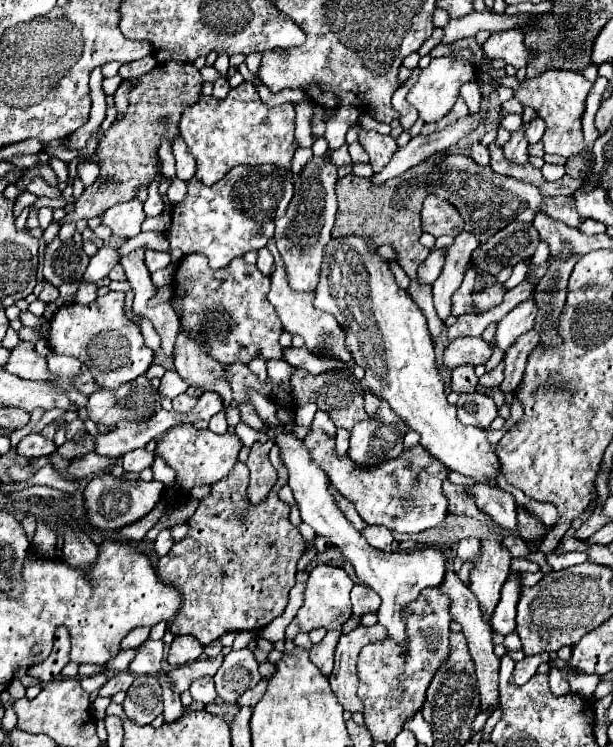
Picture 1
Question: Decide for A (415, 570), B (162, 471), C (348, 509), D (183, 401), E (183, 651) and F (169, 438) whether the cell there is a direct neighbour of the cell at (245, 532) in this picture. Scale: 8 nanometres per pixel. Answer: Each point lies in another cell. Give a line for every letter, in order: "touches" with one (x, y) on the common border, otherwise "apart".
A: touches (282, 463)
B: apart
C: apart
D: apart
E: touches (193, 637)
F: touches (226, 475)

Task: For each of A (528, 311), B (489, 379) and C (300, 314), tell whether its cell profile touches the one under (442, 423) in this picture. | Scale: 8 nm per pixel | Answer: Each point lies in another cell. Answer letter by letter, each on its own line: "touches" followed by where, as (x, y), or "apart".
A: apart
B: apart
C: touches (337, 323)

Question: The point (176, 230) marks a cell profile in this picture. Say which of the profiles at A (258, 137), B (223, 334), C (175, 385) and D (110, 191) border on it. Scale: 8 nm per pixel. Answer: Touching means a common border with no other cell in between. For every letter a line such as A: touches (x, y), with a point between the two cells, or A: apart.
A: touches (238, 165)
B: touches (208, 260)
C: apart
D: apart

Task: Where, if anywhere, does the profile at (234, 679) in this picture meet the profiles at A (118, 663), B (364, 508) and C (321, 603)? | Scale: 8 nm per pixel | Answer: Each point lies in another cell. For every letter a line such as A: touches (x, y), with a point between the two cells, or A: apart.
A: apart
B: apart
C: apart

